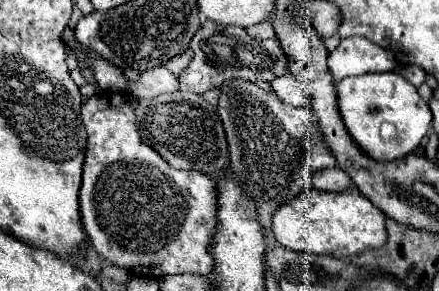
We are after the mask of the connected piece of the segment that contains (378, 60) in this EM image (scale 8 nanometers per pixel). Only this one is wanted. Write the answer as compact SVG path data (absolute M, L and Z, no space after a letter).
M347 37L333 53L329 53L327 65L333 79L341 81L343 77L391 71L395 67L395 59L389 51L367 41L365 37Z

